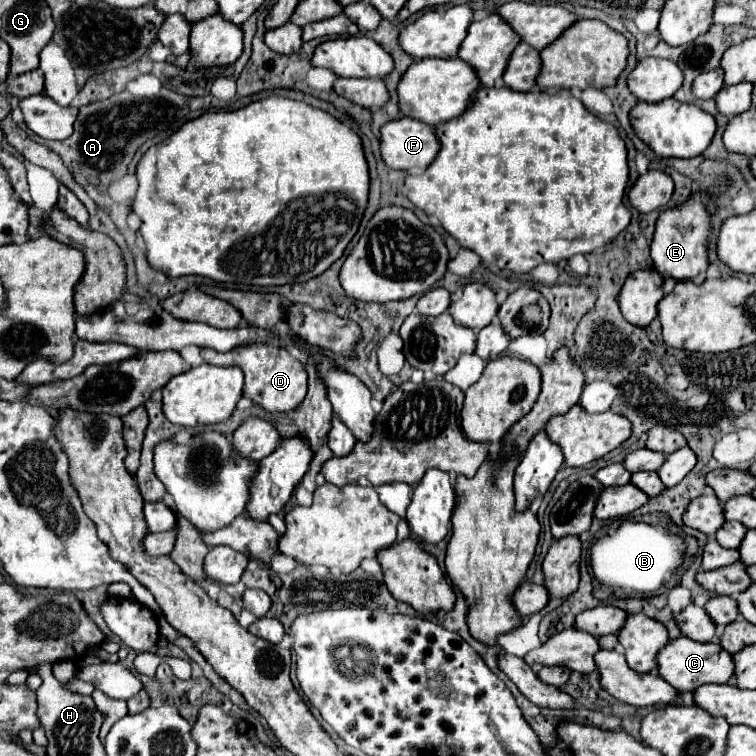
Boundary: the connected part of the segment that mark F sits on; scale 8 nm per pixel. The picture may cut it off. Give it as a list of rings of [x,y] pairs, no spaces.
[[[402,116],[380,128],[380,156],[390,170],[426,170],[436,154],[434,128],[420,120]]]

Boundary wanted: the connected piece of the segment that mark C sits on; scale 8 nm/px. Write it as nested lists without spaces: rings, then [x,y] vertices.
[[[680,636],[672,642],[668,642],[668,646],[664,646],[664,650],[660,650],[658,654],[658,674],[662,678],[666,678],[676,690],[686,692],[686,690],[696,690],[702,684],[712,684],[712,682],[730,682],[736,674],[734,670],[734,656],[728,654],[720,644],[716,642],[696,642],[692,638]]]

